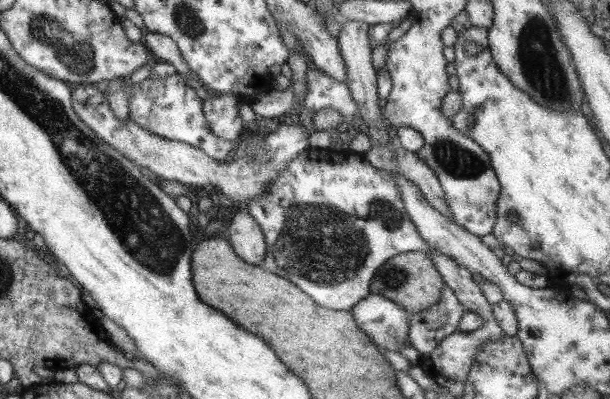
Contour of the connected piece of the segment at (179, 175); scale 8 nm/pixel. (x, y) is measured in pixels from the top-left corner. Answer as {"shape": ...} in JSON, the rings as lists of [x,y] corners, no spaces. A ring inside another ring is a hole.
{"shape":[[[86,85],[86,88],[77,88],[72,94],[72,107],[76,115],[90,127],[99,138],[118,150],[122,156],[130,159],[136,166],[149,168],[158,178],[164,180],[176,180],[190,186],[206,186],[212,184],[212,188],[220,188],[236,202],[246,203],[246,200],[254,200],[260,194],[264,194],[264,188],[270,186],[290,162],[290,158],[296,158],[301,151],[310,148],[308,132],[300,122],[296,124],[282,124],[278,130],[273,131],[263,140],[261,155],[256,157],[242,157],[239,161],[219,161],[206,155],[202,150],[187,143],[165,140],[155,136],[150,130],[144,130],[134,120],[120,122],[110,104],[108,104],[102,86]]]}

